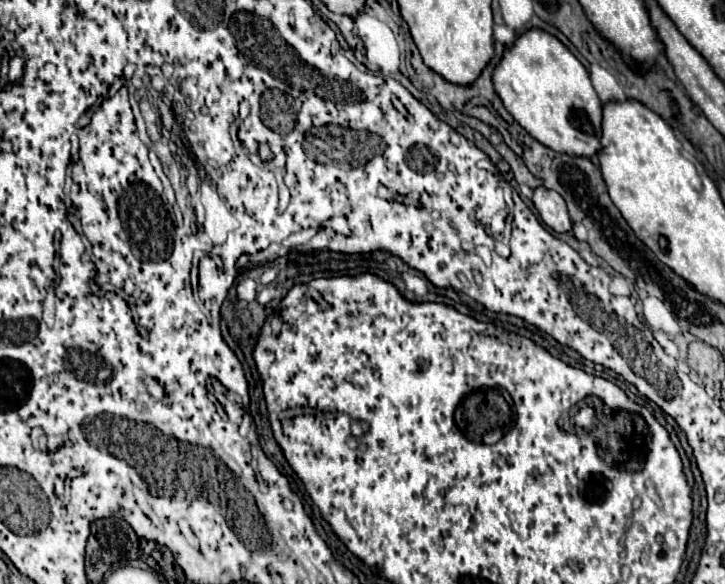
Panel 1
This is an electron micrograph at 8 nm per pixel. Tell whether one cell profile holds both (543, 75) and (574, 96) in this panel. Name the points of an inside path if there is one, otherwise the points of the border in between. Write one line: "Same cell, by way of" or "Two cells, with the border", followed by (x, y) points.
Same cell, by way of (563, 79)

